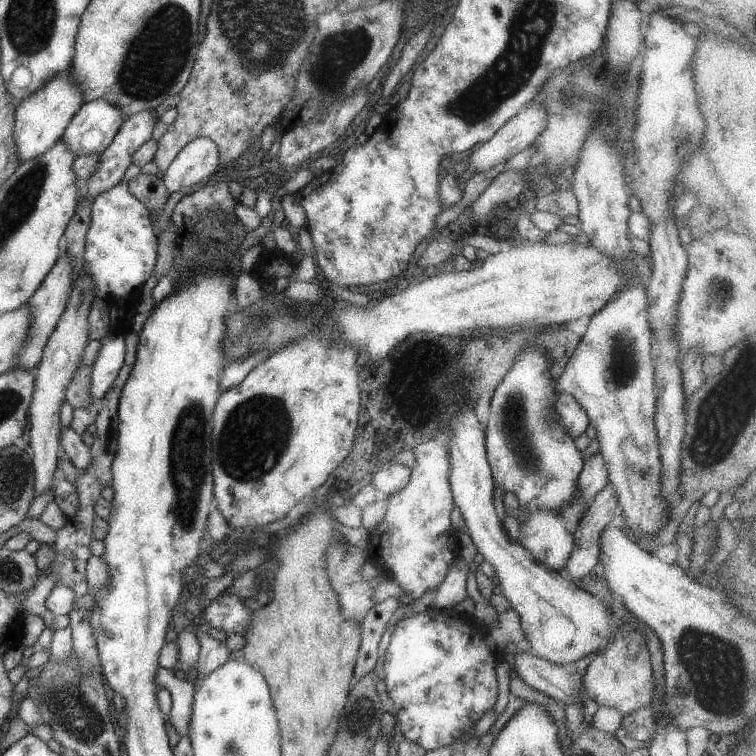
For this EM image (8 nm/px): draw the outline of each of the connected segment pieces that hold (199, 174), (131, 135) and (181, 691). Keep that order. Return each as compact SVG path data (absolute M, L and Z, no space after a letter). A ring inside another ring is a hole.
M200 137L189 142L163 172L169 194L207 182L220 169L219 158L218 146L210 138Z
M146 110L146 112L138 112L138 114L126 117L124 124L118 130L118 134L114 136L112 144L101 152L102 156L100 156L100 164L98 164L96 172L86 180L86 190L78 189L78 199L86 198L86 200L92 200L92 198L110 190L113 186L118 185L122 179L128 177L132 172L132 155L140 146L152 138L154 124L158 120L156 114L154 114L154 110Z
M159 667L156 674L154 682L158 689L168 689L172 697L172 707L167 719L181 737L188 736L195 686L192 682L174 674L173 669Z

